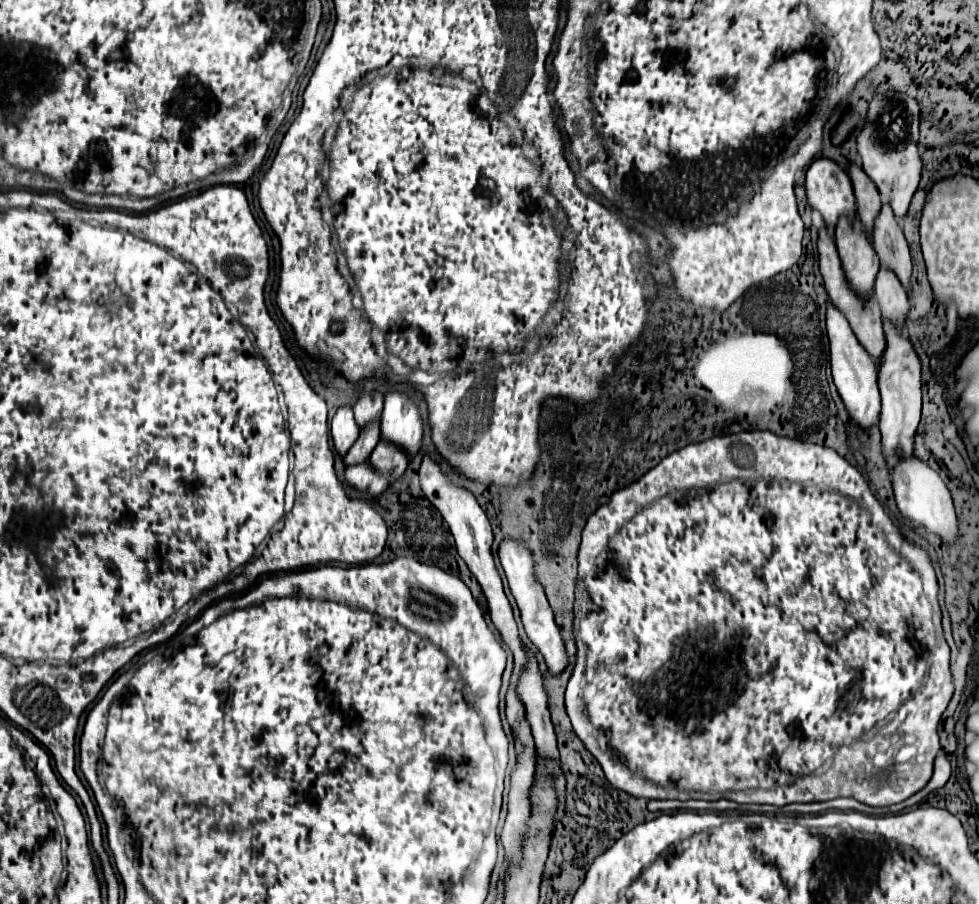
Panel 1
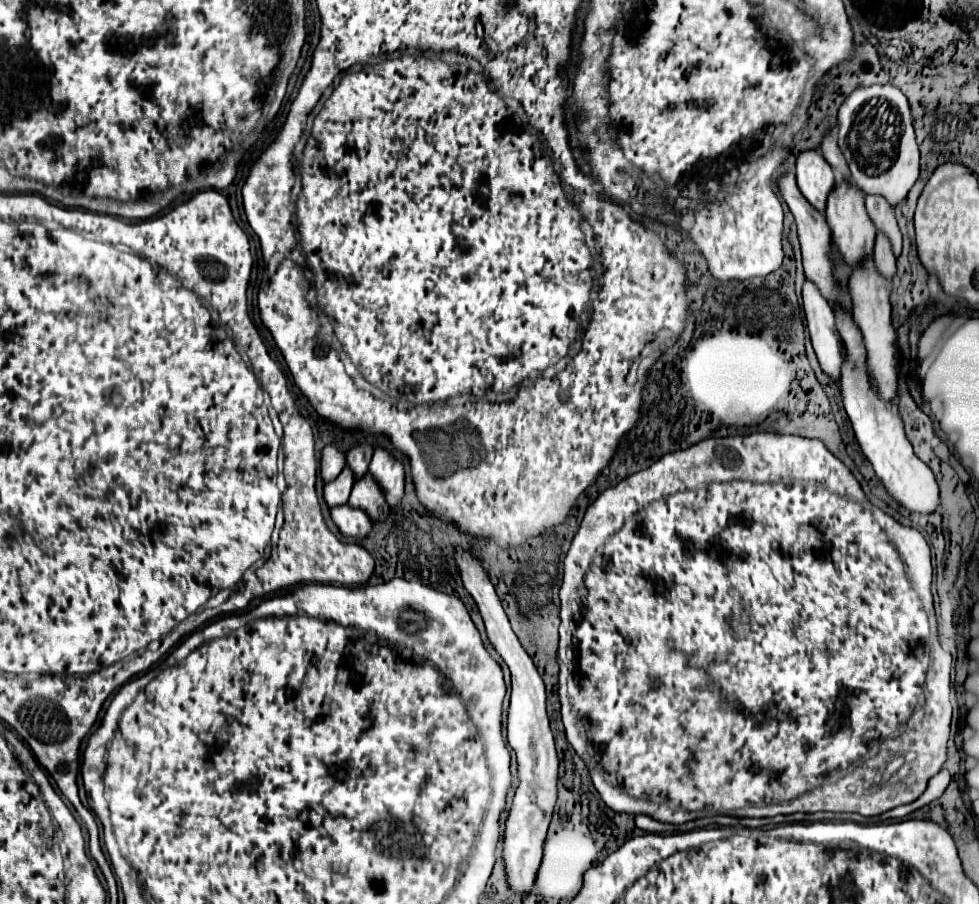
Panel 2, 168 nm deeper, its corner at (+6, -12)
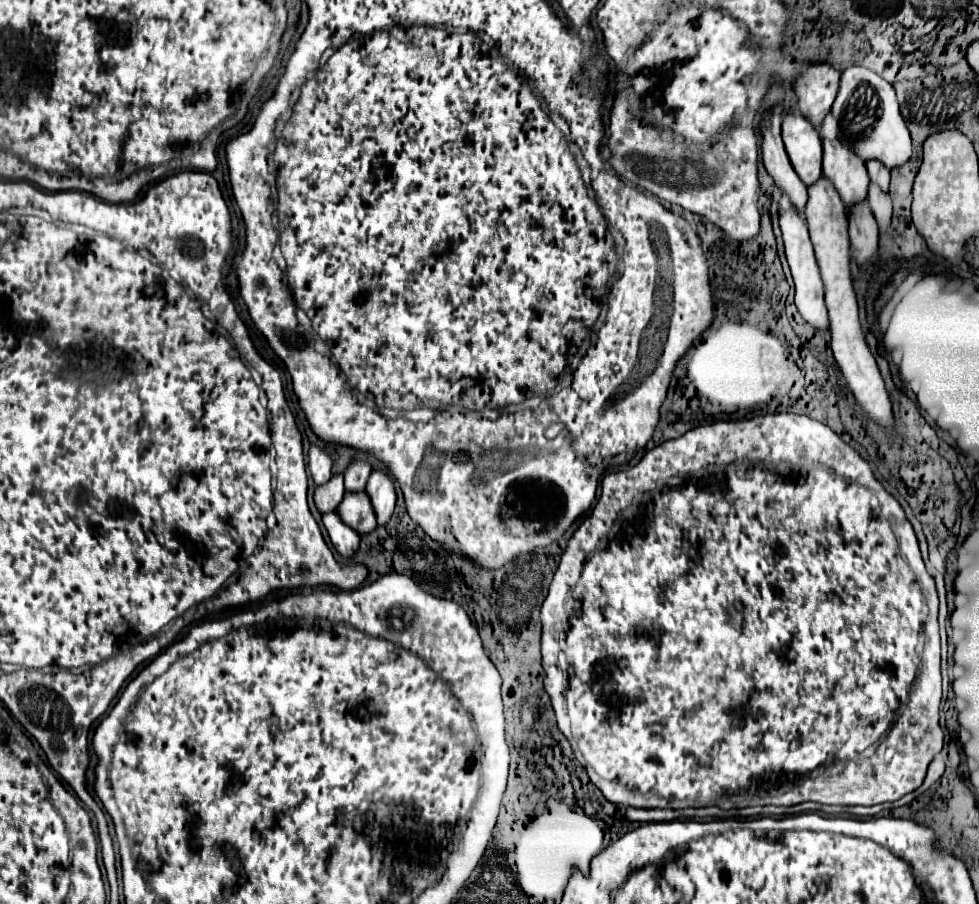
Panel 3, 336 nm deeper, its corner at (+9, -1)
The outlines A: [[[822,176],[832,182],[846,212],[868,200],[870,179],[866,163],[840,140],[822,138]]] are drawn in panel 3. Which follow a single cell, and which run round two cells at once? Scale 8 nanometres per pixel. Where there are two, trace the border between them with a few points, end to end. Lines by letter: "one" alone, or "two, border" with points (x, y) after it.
A: one

